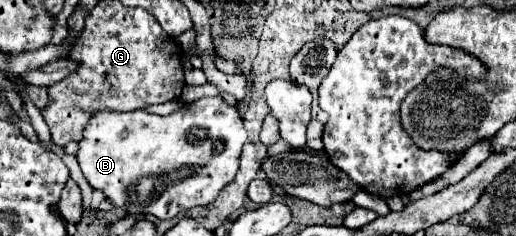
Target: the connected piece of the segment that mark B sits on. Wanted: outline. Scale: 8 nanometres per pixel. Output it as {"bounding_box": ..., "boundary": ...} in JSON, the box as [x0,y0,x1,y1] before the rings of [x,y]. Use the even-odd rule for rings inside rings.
{"bounding_box":[77,95,245,219],"boundary":[[[217,95],[201,97],[165,117],[145,111],[99,111],[79,141],[77,161],[89,185],[101,189],[115,207],[171,219],[185,209],[215,201],[217,191],[239,169],[243,143],[245,129],[239,127],[239,111]],[[143,181],[149,183],[145,189]]]}

